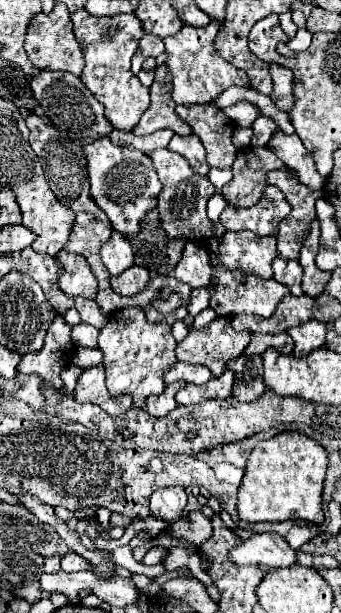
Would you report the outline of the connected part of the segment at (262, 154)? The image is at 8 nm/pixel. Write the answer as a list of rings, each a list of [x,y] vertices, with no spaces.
[[[244,148],[232,164],[234,178],[224,186],[222,194],[232,206],[252,208],[268,188],[268,172],[282,168],[282,160],[268,148]]]

